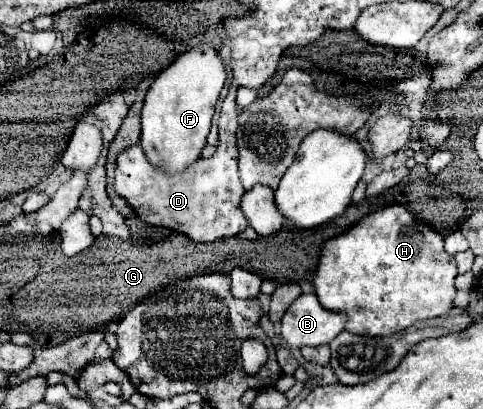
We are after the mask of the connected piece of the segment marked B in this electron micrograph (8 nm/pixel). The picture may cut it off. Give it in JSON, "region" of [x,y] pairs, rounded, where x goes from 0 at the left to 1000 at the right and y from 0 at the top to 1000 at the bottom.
{"region":[[[650,714],[617,724],[584,773],[584,826],[596,846],[667,846],[712,807],[716,763],[675,758]]]}

